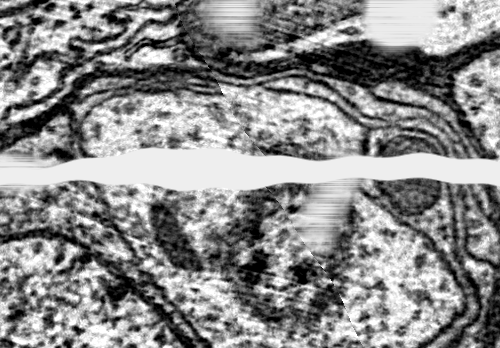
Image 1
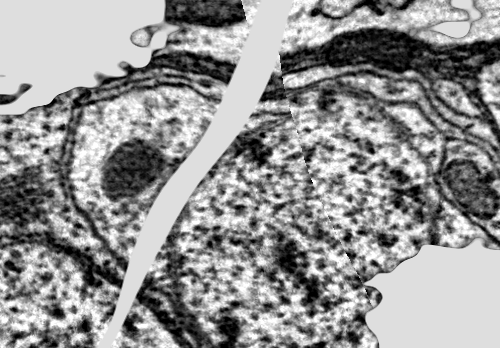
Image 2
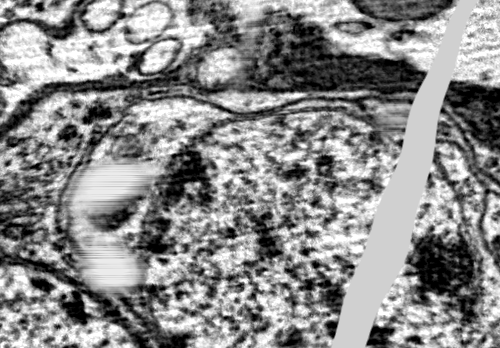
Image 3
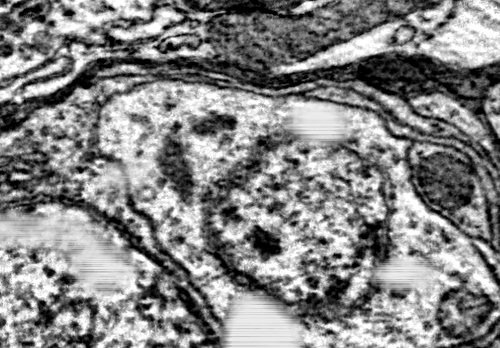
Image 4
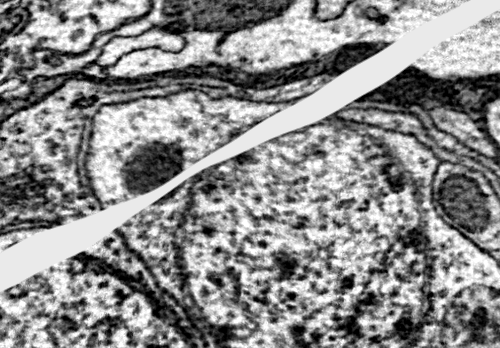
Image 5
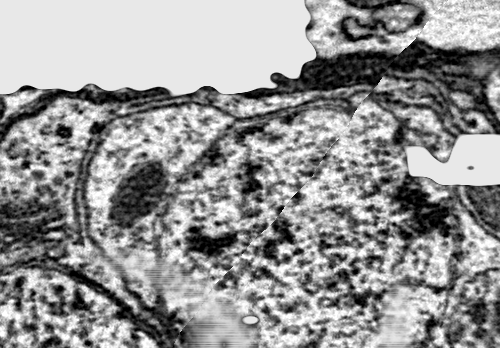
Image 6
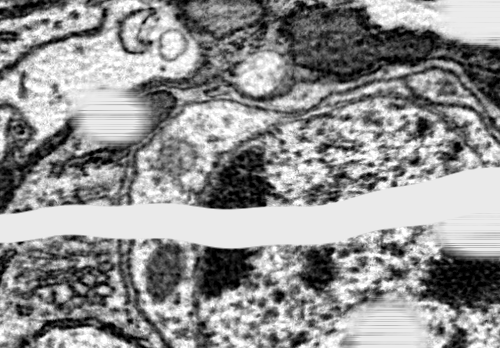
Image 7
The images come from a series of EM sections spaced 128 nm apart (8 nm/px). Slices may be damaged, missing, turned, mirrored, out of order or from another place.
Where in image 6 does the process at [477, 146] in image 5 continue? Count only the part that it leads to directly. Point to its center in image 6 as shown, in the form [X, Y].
[466, 102]

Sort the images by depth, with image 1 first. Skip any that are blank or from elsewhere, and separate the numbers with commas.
1, 4, 5, 2, 6, 3, 7

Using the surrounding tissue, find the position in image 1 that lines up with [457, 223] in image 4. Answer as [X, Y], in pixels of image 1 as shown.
[432, 228]

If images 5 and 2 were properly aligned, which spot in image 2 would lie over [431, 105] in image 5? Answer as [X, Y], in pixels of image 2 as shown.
[423, 77]

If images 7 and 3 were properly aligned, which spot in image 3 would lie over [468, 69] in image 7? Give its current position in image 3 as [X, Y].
[460, 104]

